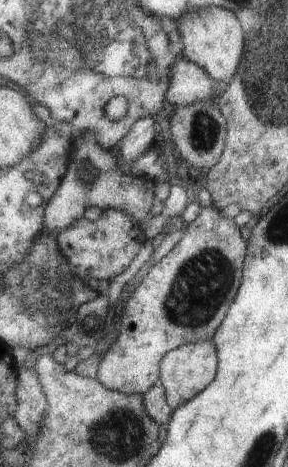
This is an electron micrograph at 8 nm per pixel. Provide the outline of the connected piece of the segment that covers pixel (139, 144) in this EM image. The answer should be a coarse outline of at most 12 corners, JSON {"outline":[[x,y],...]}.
{"outline":[[140,119],[119,148],[128,164],[154,147],[157,120]]}

